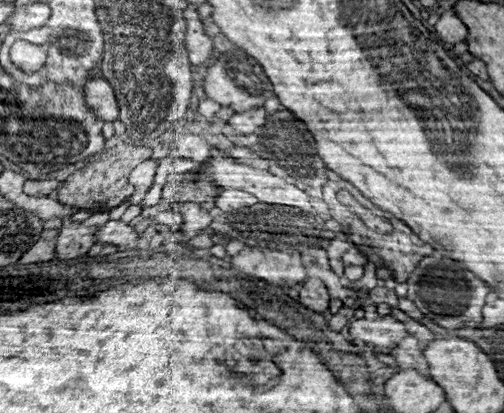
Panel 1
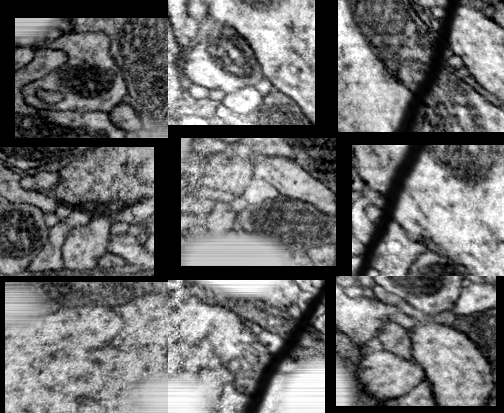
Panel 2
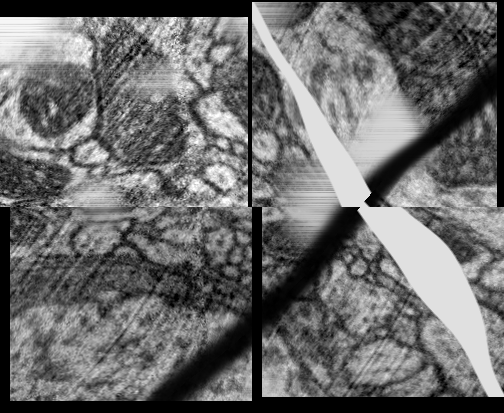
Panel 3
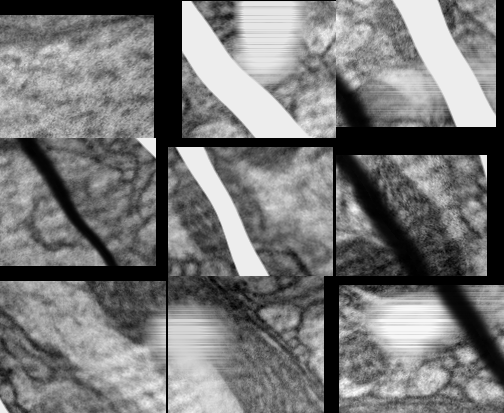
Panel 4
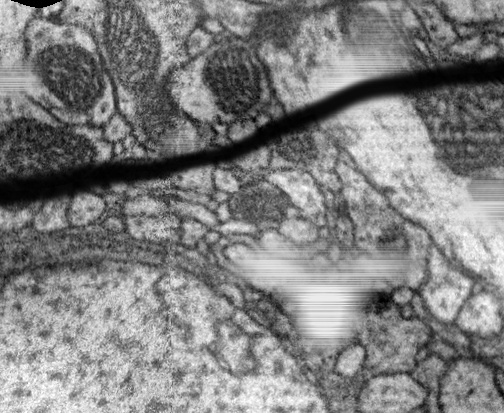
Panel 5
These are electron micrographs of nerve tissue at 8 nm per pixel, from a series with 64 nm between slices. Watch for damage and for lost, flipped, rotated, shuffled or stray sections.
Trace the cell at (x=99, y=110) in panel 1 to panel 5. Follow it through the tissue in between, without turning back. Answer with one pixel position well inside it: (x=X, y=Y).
(x=117, y=130)

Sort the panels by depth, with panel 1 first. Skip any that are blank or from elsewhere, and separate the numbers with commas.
1, 2, 3, 4, 5

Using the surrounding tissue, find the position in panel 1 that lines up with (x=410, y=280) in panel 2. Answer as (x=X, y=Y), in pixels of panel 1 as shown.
(x=438, y=299)

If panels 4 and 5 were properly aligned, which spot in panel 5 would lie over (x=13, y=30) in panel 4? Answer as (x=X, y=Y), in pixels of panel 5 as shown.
(x=31, y=259)

